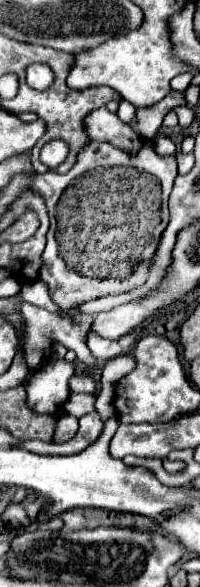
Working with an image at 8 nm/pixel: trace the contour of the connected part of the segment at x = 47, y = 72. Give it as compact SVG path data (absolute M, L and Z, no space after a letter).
M36 63L36 65L30 65L26 69L26 83L32 87L32 89L38 89L38 91L44 91L52 85L54 81L54 73L48 65L42 65L42 63Z

